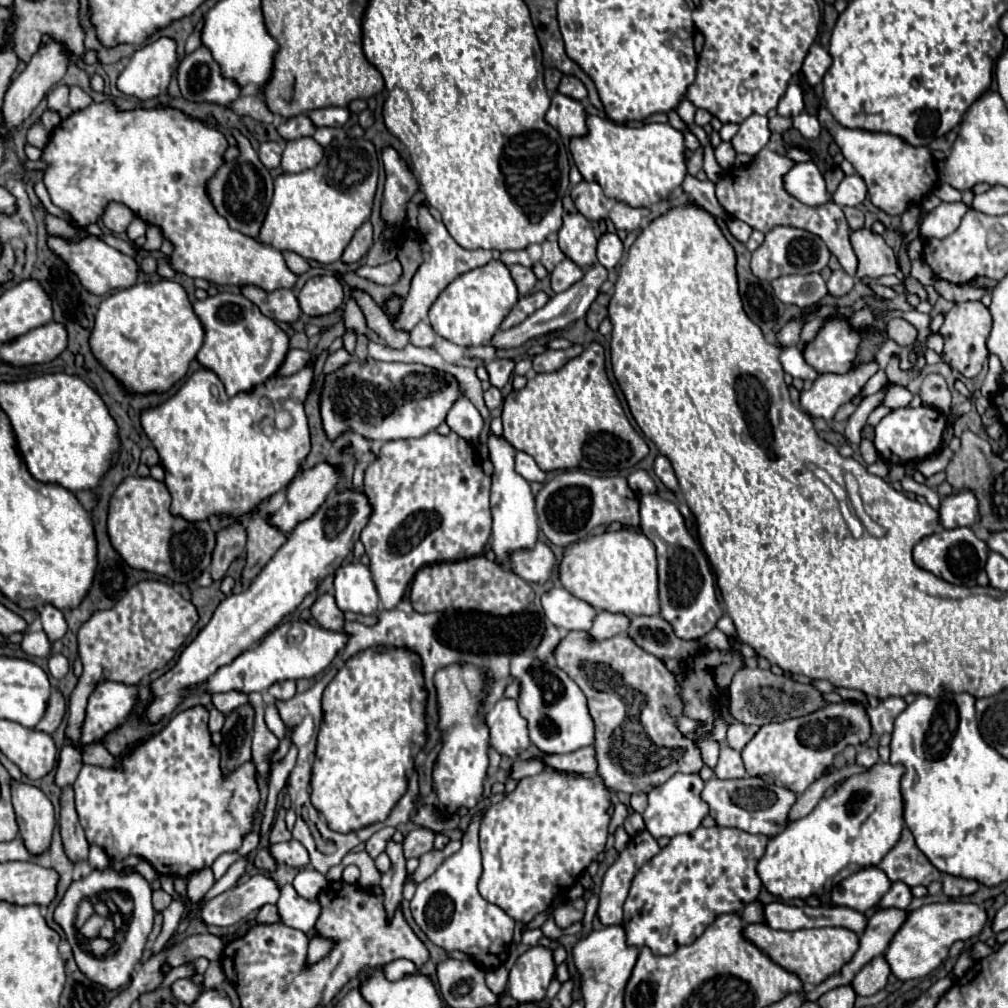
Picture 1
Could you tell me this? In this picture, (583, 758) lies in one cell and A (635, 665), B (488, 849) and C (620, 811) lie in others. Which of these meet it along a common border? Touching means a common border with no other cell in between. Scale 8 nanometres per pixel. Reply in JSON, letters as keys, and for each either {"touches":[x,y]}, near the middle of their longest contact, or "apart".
{"A":{"touches":[595,758]},"B":{"touches":[555,770]},"C":"apart"}

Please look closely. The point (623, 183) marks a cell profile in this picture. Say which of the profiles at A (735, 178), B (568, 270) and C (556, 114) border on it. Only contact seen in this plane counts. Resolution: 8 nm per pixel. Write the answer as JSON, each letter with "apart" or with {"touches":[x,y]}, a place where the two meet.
{"A":"apart","B":"apart","C":{"touches":[583,134]}}

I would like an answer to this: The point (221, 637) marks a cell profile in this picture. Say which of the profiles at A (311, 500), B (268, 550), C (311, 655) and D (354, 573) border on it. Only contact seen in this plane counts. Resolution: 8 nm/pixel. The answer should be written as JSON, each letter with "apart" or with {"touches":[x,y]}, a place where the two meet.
{"A":{"touches":[312,513]},"B":{"touches":[266,563]},"C":{"touches":[242,652]},"D":{"touches":[340,566]}}

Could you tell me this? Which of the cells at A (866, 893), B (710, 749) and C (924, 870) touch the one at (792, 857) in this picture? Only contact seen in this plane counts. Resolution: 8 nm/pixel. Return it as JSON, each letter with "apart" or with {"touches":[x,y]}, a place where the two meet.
{"A":{"touches":[848,876]},"B":"apart","C":{"touches":[893,846]}}

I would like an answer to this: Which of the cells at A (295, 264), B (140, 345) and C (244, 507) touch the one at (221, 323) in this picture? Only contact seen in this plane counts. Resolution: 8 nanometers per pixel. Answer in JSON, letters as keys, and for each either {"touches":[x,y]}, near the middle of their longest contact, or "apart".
{"A":"apart","B":{"touches":[202,326]},"C":{"touches":[223,384]}}

